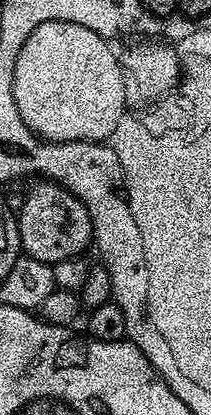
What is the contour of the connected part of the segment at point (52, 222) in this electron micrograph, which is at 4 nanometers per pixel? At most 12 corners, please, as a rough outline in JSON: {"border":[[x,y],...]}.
{"border":[[40,179],[18,206],[26,256],[53,266],[86,254],[89,211]]}

